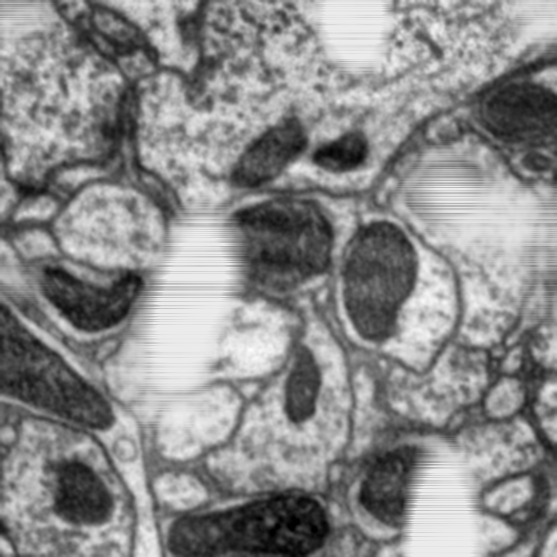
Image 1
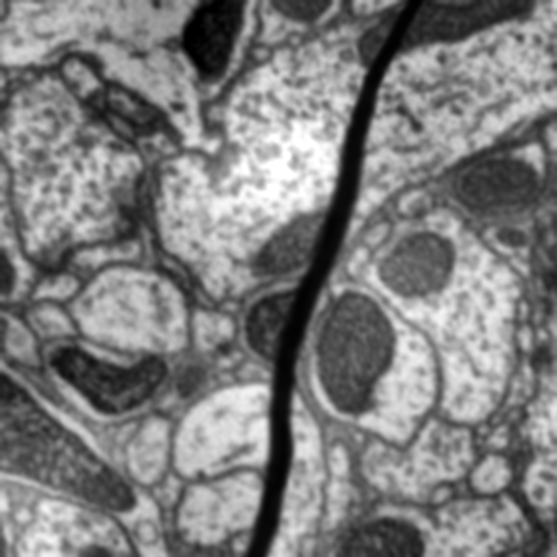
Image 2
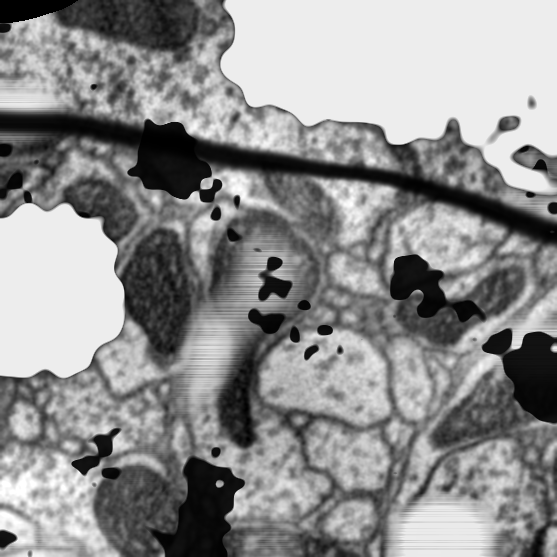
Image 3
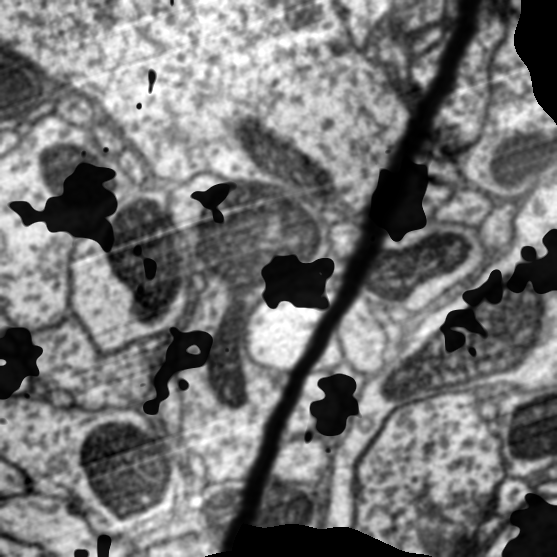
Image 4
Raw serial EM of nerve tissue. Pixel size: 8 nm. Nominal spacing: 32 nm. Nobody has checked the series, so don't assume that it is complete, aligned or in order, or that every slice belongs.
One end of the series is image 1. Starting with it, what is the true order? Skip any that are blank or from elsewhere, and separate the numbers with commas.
1, 2, 4, 3

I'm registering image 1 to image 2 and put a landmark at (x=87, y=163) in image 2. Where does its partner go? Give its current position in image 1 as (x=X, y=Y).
(x=72, y=83)

